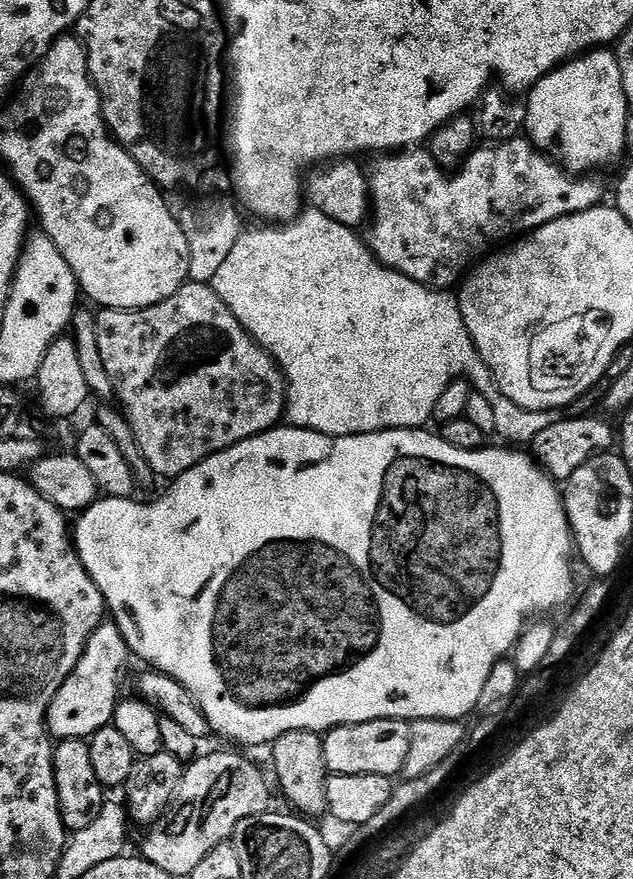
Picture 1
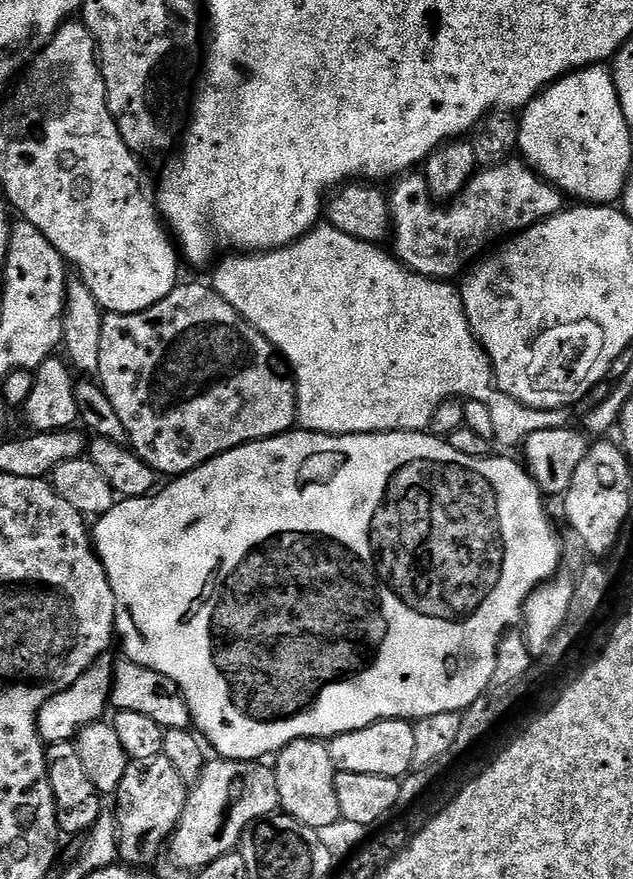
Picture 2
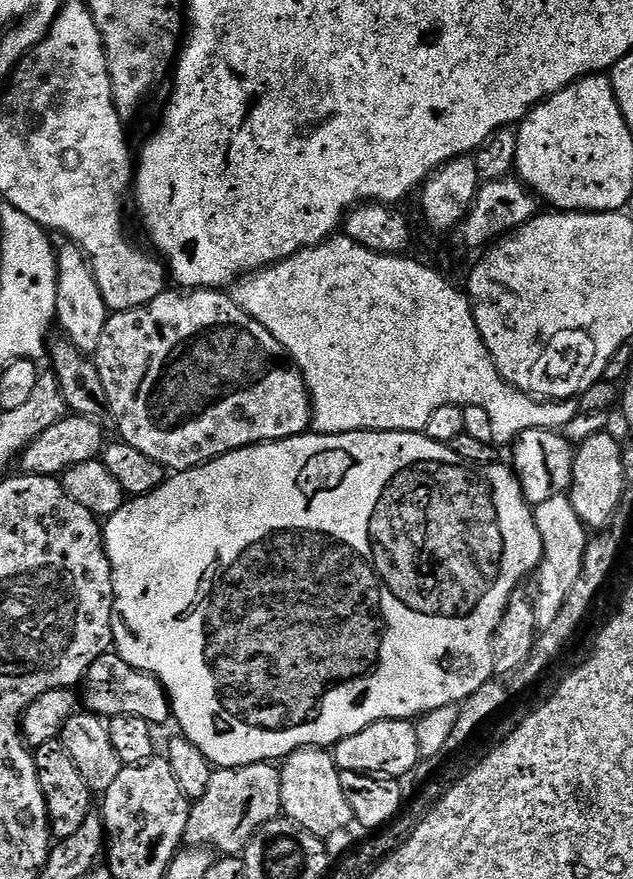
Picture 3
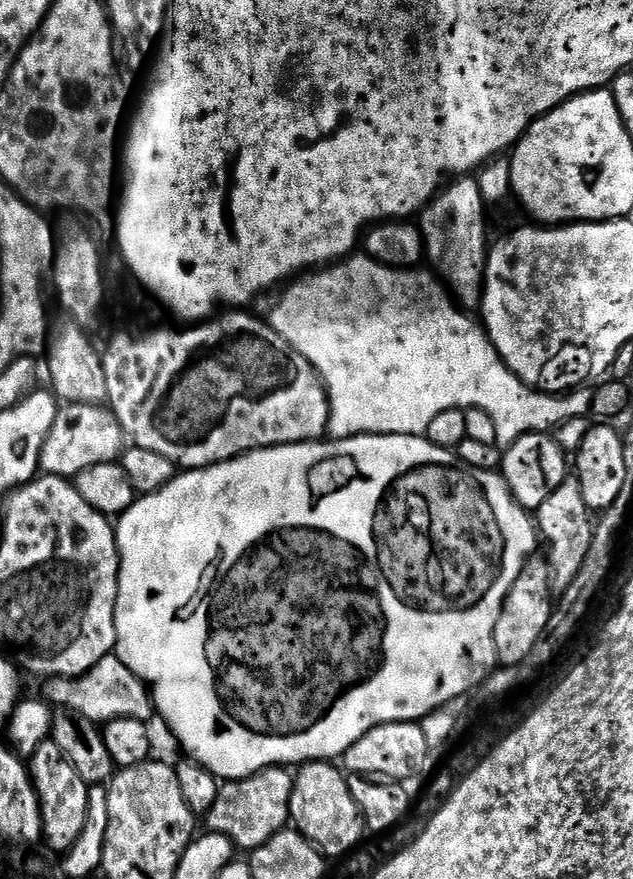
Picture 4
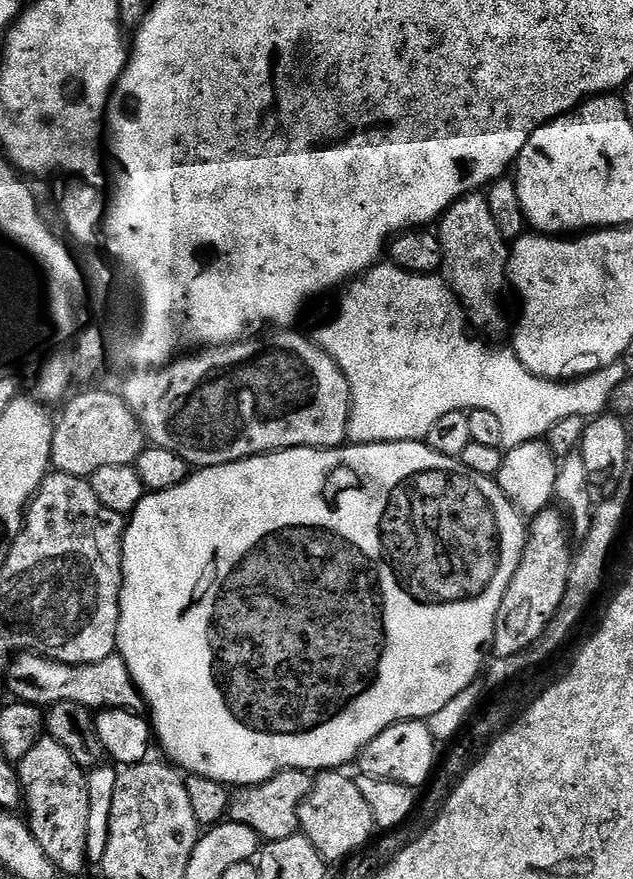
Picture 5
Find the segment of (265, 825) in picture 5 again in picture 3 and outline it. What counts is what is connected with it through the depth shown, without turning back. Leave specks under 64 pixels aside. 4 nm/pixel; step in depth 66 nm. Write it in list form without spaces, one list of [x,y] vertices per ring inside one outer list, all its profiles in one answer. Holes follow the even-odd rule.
[[[275,763],[251,764],[241,768],[216,768],[210,778],[210,786],[200,800],[191,805],[192,813],[186,822],[184,844],[194,848],[215,850],[220,854],[240,854],[249,840],[259,832],[263,824],[277,819],[282,812],[282,778]]]

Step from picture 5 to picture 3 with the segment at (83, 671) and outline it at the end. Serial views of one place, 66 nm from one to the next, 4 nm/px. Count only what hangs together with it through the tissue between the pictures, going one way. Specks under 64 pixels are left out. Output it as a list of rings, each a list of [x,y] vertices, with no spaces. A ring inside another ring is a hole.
[[[115,651],[104,652],[96,659],[94,666],[90,666],[88,675],[82,681],[83,688],[83,707],[95,716],[142,718],[147,724],[153,726],[159,726],[173,719],[172,701],[168,698],[168,691],[160,685],[159,678],[130,666],[130,662],[117,656]]]

